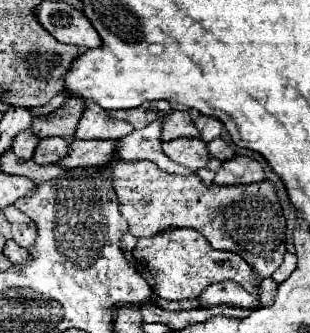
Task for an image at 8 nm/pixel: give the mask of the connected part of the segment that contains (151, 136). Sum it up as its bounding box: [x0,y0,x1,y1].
[117,116,193,176]

